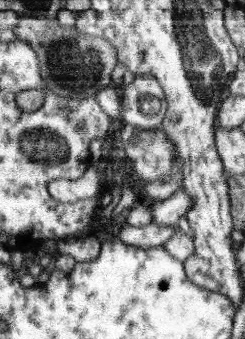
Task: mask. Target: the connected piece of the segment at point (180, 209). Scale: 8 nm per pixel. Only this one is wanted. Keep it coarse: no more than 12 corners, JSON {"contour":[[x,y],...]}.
{"contour":[[178,174],[178,192],[150,206],[153,224],[176,227],[192,206]]}

